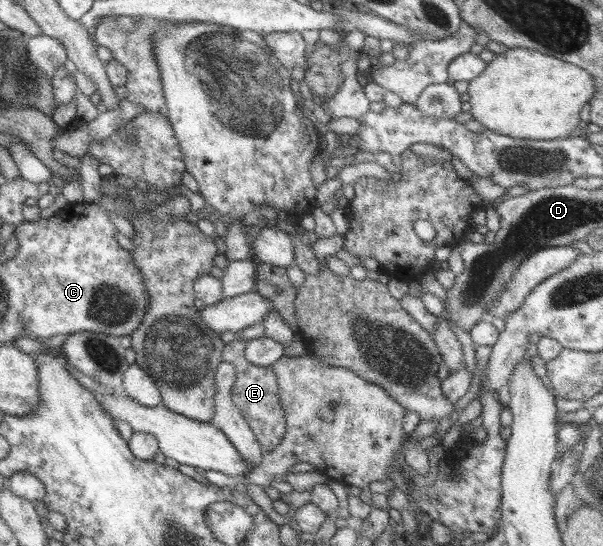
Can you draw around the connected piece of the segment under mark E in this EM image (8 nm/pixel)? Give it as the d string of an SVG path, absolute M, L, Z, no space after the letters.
M243 356L230 358L234 366L234 383L232 383L232 404L238 408L240 416L248 424L250 432L254 434L263 451L272 450L284 434L284 413L278 399L276 377L270 365L261 367L246 362Z

